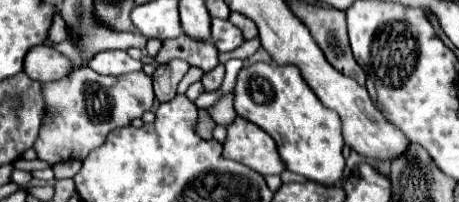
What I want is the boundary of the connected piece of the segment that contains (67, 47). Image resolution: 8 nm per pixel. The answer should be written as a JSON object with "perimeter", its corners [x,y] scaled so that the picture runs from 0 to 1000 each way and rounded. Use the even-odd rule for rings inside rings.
{"perimeter":[[[100,193],[100,223],[109,223],[109,233],[118,233],[122,252],[131,252],[131,262],[139,262],[166,332],[179,332],[179,282],[174,282],[174,262],[161,243],[161,223],[157,213],[148,213],[148,203],[135,203],[135,213],[113,213],[109,193]]]}

